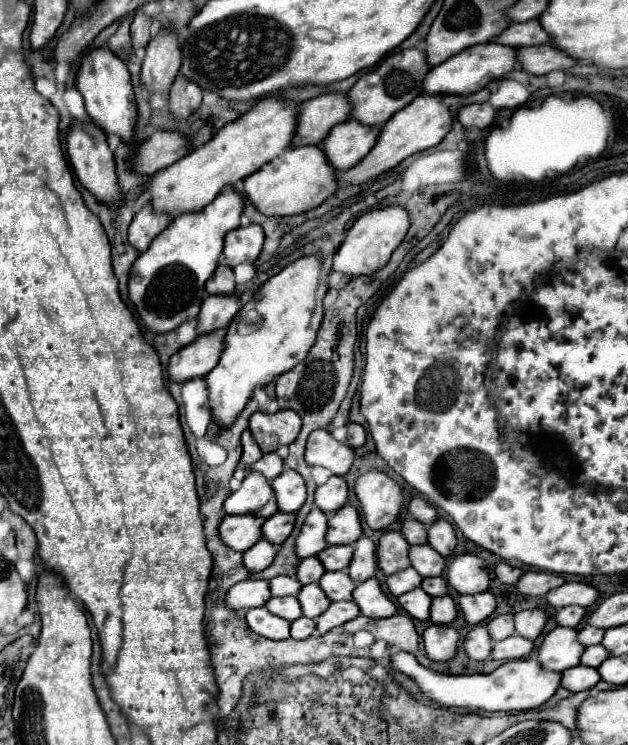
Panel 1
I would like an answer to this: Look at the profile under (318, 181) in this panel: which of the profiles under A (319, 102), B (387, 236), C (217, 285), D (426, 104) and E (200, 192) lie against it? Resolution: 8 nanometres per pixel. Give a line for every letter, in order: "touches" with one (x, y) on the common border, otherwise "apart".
A: touches (305, 145)
B: apart
C: apart
D: touches (336, 179)
E: touches (264, 164)

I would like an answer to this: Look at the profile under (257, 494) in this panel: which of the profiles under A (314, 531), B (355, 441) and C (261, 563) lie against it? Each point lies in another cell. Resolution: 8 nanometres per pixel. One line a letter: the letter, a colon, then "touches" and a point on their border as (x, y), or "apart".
A: apart
B: apart
C: apart

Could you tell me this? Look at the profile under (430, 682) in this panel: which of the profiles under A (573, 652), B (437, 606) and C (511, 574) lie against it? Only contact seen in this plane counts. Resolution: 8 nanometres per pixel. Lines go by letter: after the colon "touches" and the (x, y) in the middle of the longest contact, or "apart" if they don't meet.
A: touches (546, 668)
B: apart
C: apart

